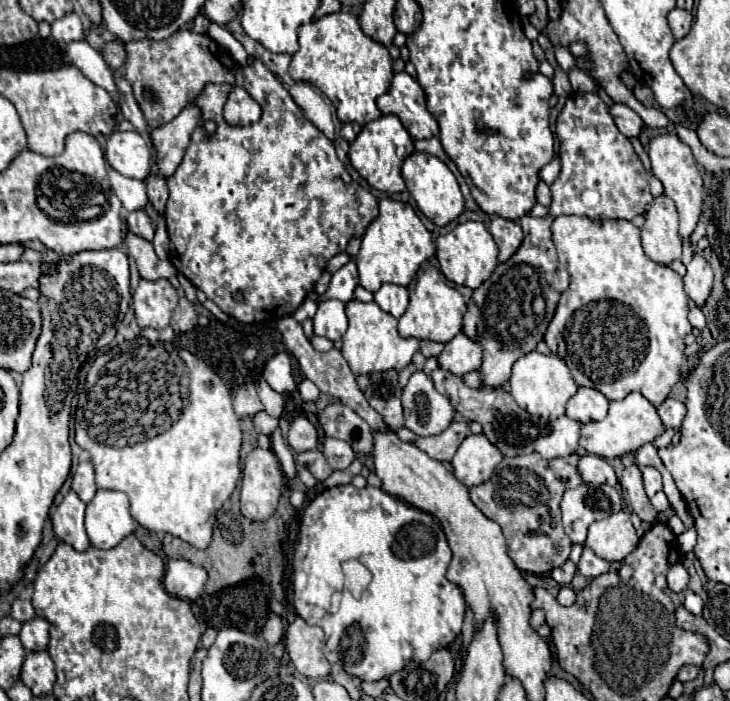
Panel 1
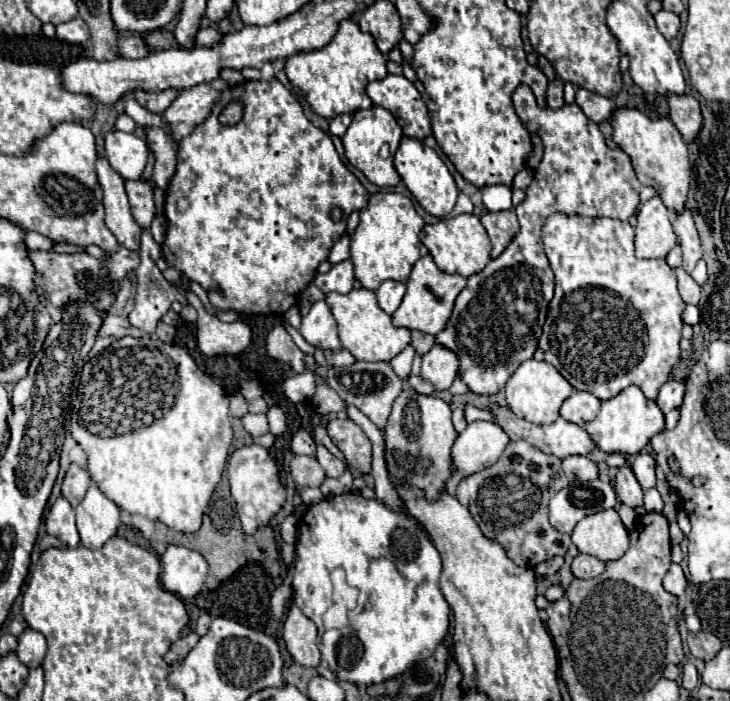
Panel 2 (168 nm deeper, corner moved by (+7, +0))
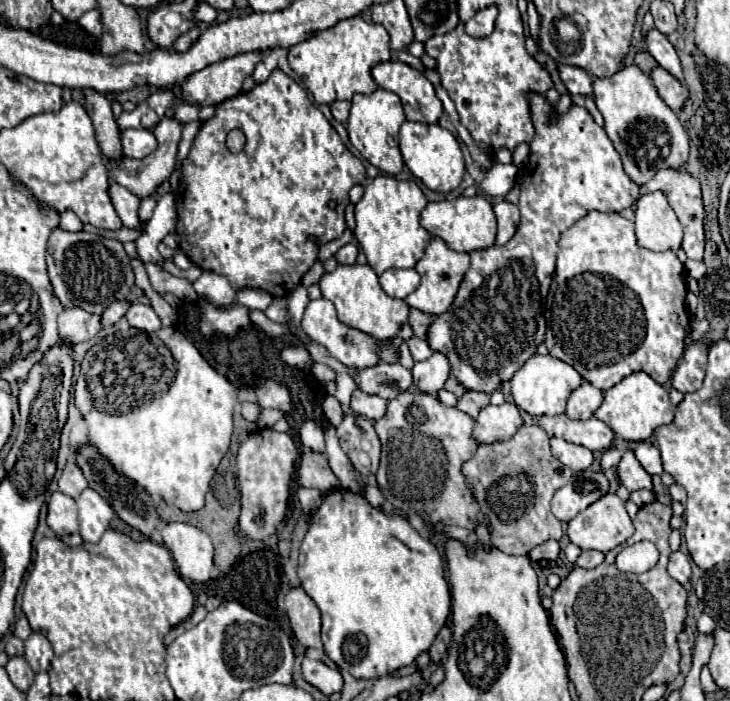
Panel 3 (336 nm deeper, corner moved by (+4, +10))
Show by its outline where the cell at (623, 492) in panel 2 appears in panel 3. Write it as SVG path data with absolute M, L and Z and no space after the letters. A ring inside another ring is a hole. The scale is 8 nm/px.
M632 450L624 452L624 456L618 464L618 476L620 476L620 482L628 488L628 492L634 492L640 488L646 488L646 490L652 488L650 474L640 466L640 462L636 460Z

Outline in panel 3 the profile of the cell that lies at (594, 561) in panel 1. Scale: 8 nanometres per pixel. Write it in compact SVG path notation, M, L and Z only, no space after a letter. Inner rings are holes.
M582 550L582 554L576 560L580 568L596 568L602 562L604 562L604 554L598 550Z

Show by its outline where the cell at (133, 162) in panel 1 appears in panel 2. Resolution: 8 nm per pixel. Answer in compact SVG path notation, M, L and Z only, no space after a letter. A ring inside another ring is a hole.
M111 130L105 134L105 158L121 178L139 180L149 158L149 148L133 132Z

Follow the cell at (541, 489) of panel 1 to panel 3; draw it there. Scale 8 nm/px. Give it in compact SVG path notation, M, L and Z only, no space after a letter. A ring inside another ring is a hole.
M524 424L506 442L480 444L476 454L462 466L462 472L468 478L482 512L488 516L494 548L504 554L528 554L536 544L562 538L564 530L560 520L550 512L550 500L554 492L572 478L572 470L564 468L564 464L552 456L548 436L540 426ZM500 492L508 494L512 502L504 504Z

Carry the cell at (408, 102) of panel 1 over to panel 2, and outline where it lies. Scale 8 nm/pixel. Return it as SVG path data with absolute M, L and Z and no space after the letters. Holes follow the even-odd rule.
M389 74L383 80L371 82L367 86L367 94L375 106L381 106L395 116L407 138L423 140L431 134L425 102L413 82L409 82L405 76Z

